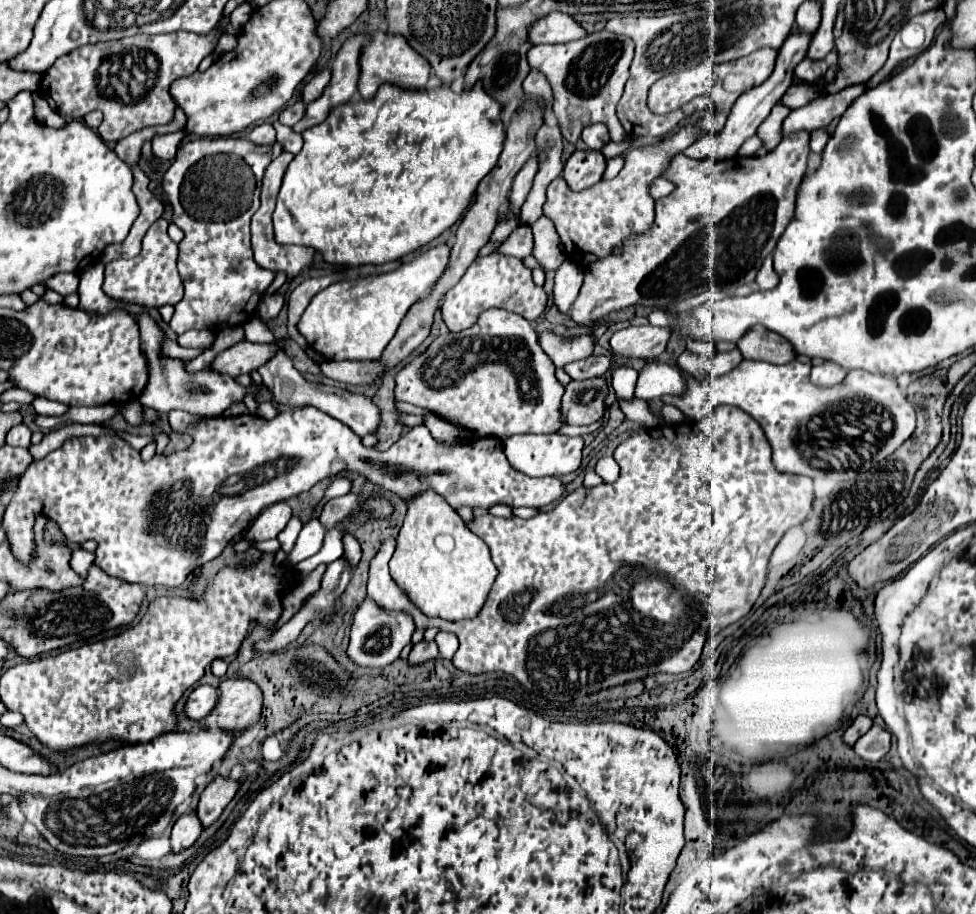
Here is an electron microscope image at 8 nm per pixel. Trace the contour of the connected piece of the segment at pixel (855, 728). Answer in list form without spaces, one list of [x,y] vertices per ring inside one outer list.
[[[858,716],[858,718],[852,722],[852,726],[844,732],[844,742],[850,744],[850,746],[854,746],[854,742],[856,742],[864,732],[870,730],[870,726],[872,726],[872,720],[870,720],[868,716]]]

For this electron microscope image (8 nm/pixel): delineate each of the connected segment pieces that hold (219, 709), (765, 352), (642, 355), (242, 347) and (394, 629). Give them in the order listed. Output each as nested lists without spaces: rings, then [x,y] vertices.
[[[230,678],[224,680],[218,690],[218,702],[214,710],[204,718],[204,728],[218,728],[240,736],[258,722],[262,710],[262,692],[258,692],[254,682],[246,678]]]
[[[756,324],[738,342],[738,350],[746,360],[762,360],[770,364],[786,364],[794,360],[794,348],[782,336]]]
[[[630,326],[614,332],[612,336],[612,354],[624,358],[640,358],[640,360],[656,360],[668,346],[672,336],[670,328],[656,326]]]
[[[242,340],[238,344],[234,344],[232,348],[220,352],[214,362],[210,364],[210,370],[220,372],[220,374],[228,374],[232,378],[240,376],[240,374],[250,374],[252,370],[258,368],[258,364],[266,362],[270,358],[270,354],[276,352],[278,346],[282,346],[284,342],[278,340],[276,344],[250,344],[248,340]]]
[[[366,596],[366,600],[360,604],[360,608],[354,614],[354,622],[350,628],[350,646],[348,646],[348,656],[368,668],[384,668],[392,664],[402,648],[412,640],[414,634],[414,618],[406,612],[396,612],[396,610],[386,610],[376,606],[372,598]]]

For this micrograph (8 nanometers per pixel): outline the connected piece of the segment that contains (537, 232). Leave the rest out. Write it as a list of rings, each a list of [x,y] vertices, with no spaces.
[[[542,216],[532,224],[532,232],[534,232],[534,258],[540,260],[544,270],[556,270],[566,260],[556,228],[550,224],[550,220],[546,220],[546,216]]]

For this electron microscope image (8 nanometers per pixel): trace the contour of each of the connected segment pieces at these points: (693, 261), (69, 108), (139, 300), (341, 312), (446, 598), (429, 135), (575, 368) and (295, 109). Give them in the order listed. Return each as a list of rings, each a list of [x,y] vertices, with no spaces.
[[[798,130],[782,138],[782,142],[766,156],[734,156],[730,160],[690,160],[684,154],[674,156],[670,168],[662,174],[676,184],[676,190],[656,200],[656,218],[640,236],[632,236],[622,244],[620,254],[606,256],[586,268],[584,284],[576,302],[570,308],[572,320],[580,326],[600,322],[606,314],[622,310],[634,304],[668,308],[690,296],[700,294],[706,288],[734,290],[742,284],[750,284],[756,278],[764,258],[772,254],[778,238],[786,230],[786,224],[794,216],[796,190],[806,174],[810,154],[810,132]]]
[[[222,24],[202,36],[186,32],[160,36],[138,34],[82,46],[54,62],[41,80],[42,94],[50,108],[64,118],[80,120],[88,112],[100,110],[104,120],[98,134],[104,142],[118,142],[146,126],[168,124],[174,118],[174,100],[168,94],[170,84],[198,70],[200,62],[214,52],[220,28]]]
[[[160,218],[150,226],[150,230],[144,236],[142,252],[132,260],[112,260],[106,264],[106,278],[102,284],[102,290],[106,296],[114,300],[126,300],[128,304],[144,306],[144,308],[160,308],[160,306],[174,306],[182,300],[184,288],[182,280],[176,270],[176,256],[178,246],[168,236],[168,220]]]
[[[438,244],[386,274],[342,280],[318,292],[298,322],[300,334],[326,360],[378,362],[408,310],[424,300],[450,262],[450,246]]]
[[[434,490],[420,492],[406,500],[406,506],[404,526],[396,538],[398,546],[390,560],[392,578],[426,616],[440,616],[444,620],[476,616],[486,602],[496,576],[486,542],[472,536],[464,520]]]
[[[476,82],[472,88],[462,90],[462,94],[454,94],[450,86],[438,86],[434,90],[408,90],[394,84],[382,84],[378,88],[376,98],[372,100],[360,100],[358,104],[342,104],[330,110],[326,120],[314,128],[308,128],[304,134],[304,146],[290,162],[284,182],[280,188],[276,208],[272,215],[275,240],[280,244],[300,244],[300,246],[312,246],[316,248],[326,262],[334,264],[384,264],[390,260],[398,260],[420,246],[428,244],[430,240],[438,238],[444,230],[448,230],[468,208],[472,194],[476,192],[480,180],[496,166],[498,156],[502,152],[504,140],[506,140],[506,128],[502,122],[502,104],[496,102],[482,86],[482,82]]]
[[[590,356],[584,360],[576,360],[572,364],[566,364],[564,370],[572,376],[572,380],[586,380],[586,378],[596,378],[608,372],[612,366],[612,358],[608,356]]]
[[[294,102],[294,104],[286,106],[286,108],[280,112],[280,122],[282,122],[284,126],[294,126],[298,120],[302,120],[304,110],[306,110],[304,102]]]

